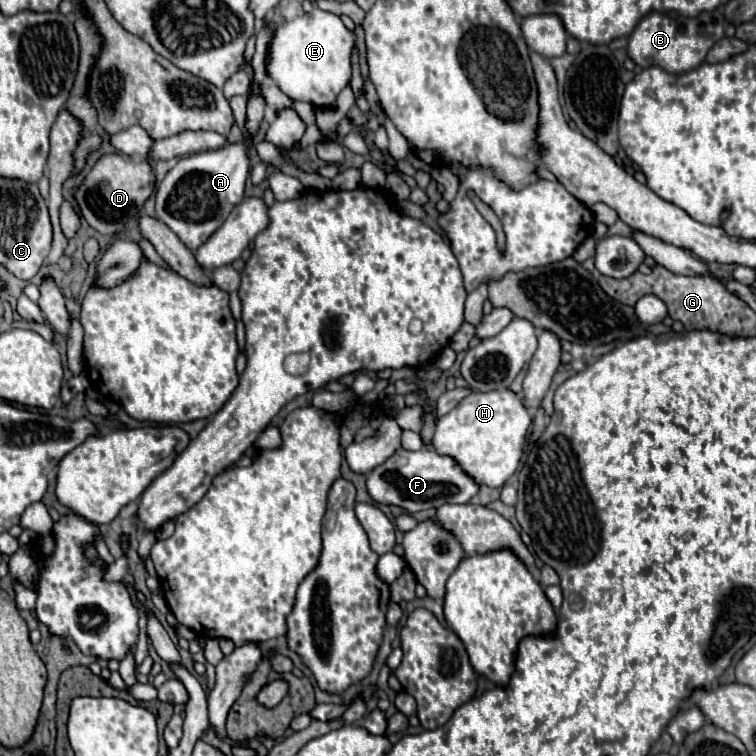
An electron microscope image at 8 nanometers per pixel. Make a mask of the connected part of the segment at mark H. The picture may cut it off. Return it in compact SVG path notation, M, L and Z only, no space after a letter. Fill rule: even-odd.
M511 389L471 393L453 411L437 421L433 445L437 453L451 455L477 483L503 487L505 481L517 471L517 465L523 457L531 421L533 419L523 399Z

